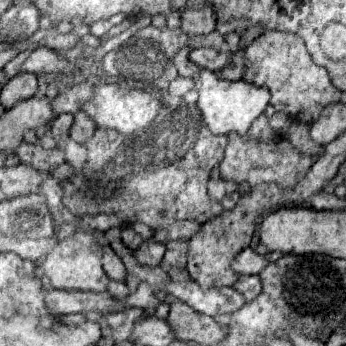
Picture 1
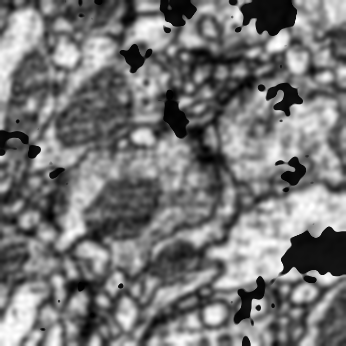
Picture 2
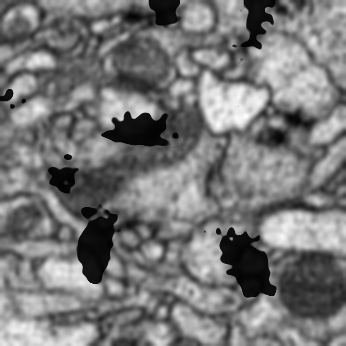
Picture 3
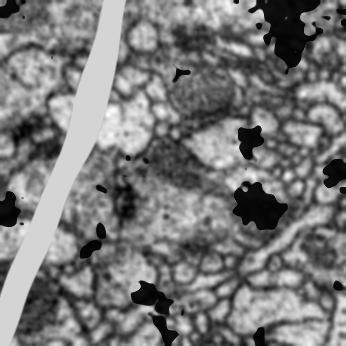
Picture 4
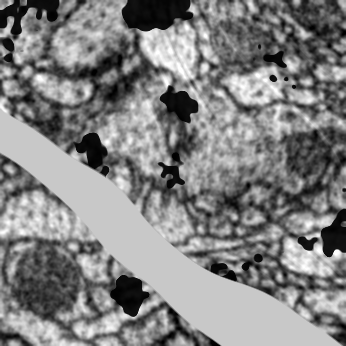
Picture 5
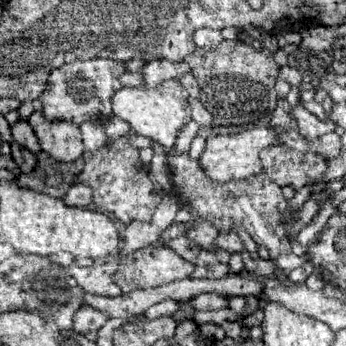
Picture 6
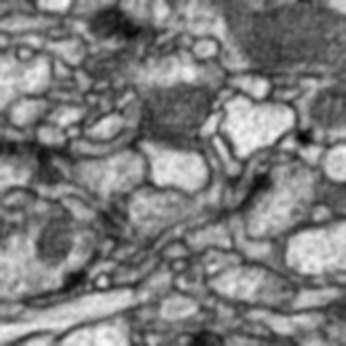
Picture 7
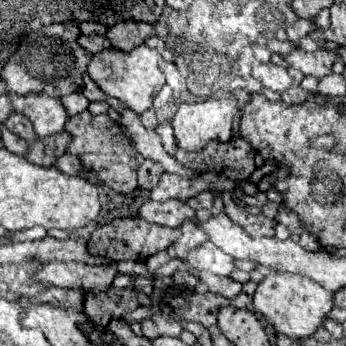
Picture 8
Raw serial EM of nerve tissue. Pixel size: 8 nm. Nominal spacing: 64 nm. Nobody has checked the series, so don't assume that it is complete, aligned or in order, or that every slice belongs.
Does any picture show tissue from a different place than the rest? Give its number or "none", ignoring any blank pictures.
2

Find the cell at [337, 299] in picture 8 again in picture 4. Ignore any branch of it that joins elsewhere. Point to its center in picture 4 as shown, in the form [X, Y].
[309, 335]

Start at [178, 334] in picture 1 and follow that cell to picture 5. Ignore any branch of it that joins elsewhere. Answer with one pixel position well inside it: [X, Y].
[137, 337]

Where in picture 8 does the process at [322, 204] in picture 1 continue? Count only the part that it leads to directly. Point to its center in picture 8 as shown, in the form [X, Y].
[67, 164]

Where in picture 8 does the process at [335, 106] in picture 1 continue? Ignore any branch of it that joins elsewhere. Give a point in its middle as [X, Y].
[47, 116]

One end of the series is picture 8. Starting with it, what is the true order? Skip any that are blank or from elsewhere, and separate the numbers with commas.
8, 7, 6, 5, 4, 3, 1

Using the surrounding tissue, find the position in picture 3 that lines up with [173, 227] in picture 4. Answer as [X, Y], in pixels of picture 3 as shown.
[167, 203]

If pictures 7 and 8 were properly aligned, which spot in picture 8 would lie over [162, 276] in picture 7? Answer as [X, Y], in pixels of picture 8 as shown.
[221, 227]

